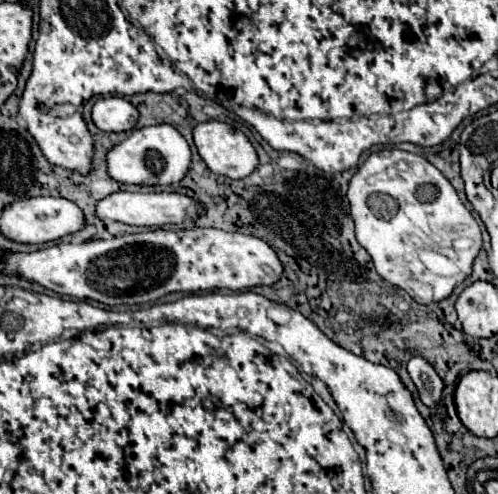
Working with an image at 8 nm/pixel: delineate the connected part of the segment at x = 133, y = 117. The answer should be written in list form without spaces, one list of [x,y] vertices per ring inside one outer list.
[[[102,97],[92,107],[92,121],[108,133],[130,131],[138,121],[138,109],[120,97]]]

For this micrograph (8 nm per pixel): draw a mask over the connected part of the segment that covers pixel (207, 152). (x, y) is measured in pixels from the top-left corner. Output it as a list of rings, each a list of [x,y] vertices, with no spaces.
[[[218,121],[198,123],[194,127],[194,143],[196,143],[198,153],[200,153],[202,161],[206,163],[206,167],[216,175],[224,175],[230,179],[244,179],[258,167],[258,153],[254,149],[254,145],[248,141],[248,137],[242,131],[238,131],[226,123],[218,123]]]

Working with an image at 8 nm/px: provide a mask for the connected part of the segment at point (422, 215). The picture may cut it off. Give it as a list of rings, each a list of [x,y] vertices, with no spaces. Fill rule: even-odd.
[[[382,149],[372,153],[352,175],[348,201],[350,215],[356,225],[356,239],[370,253],[376,271],[392,285],[408,291],[414,301],[424,305],[442,301],[454,291],[458,283],[462,283],[470,275],[472,261],[482,247],[482,231],[472,213],[458,199],[452,183],[424,157],[400,149]],[[366,179],[378,181],[370,183]],[[426,257],[430,257],[432,261],[426,263]],[[438,259],[446,261],[448,265],[438,265]]]

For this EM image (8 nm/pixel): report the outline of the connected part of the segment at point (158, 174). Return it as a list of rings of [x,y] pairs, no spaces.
[[[152,125],[132,131],[128,139],[118,143],[108,153],[108,173],[120,183],[138,183],[138,185],[172,185],[186,177],[190,169],[192,151],[184,135],[168,125]]]

